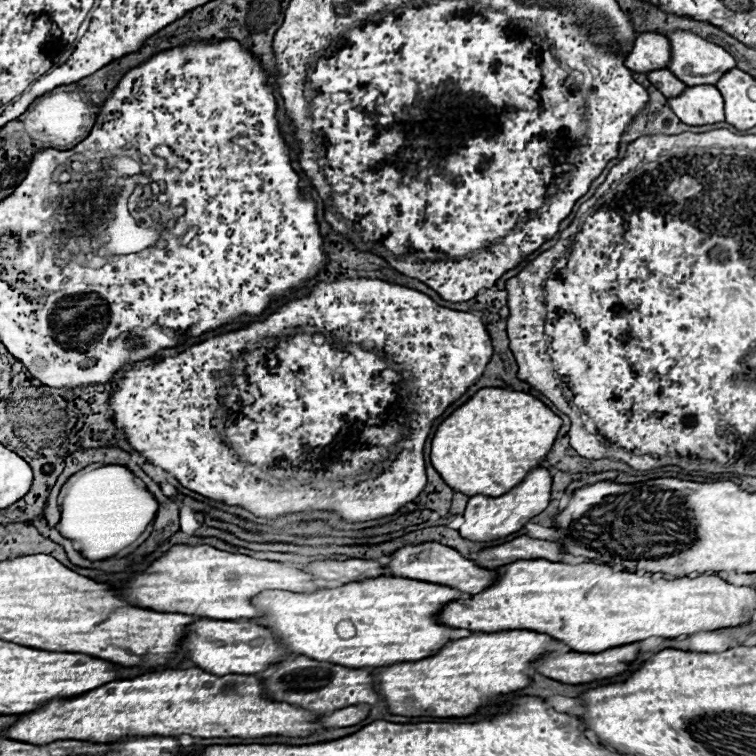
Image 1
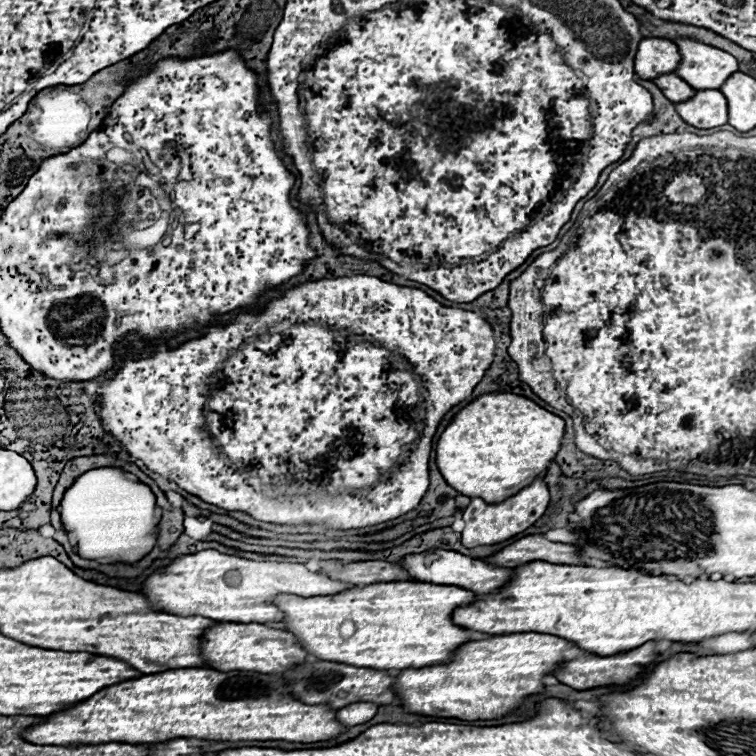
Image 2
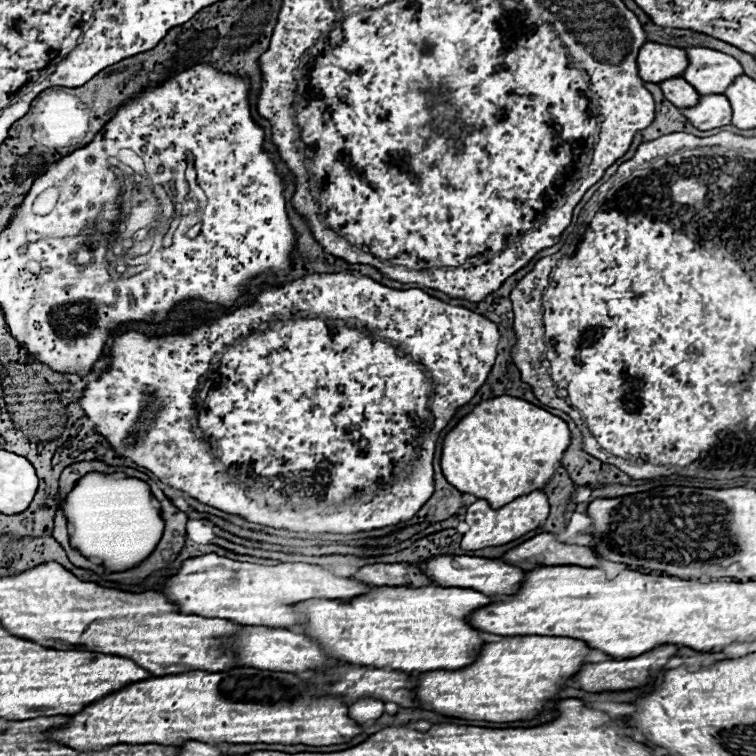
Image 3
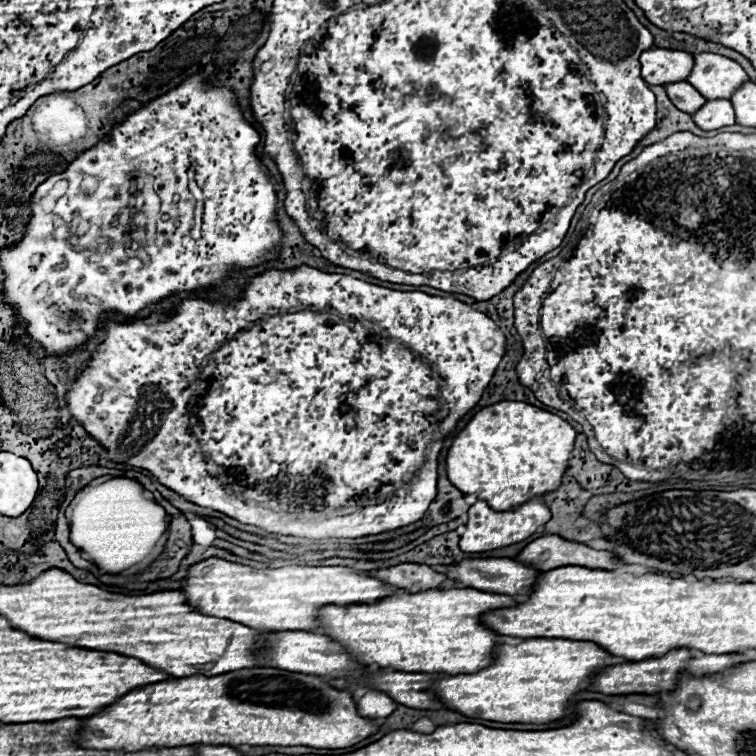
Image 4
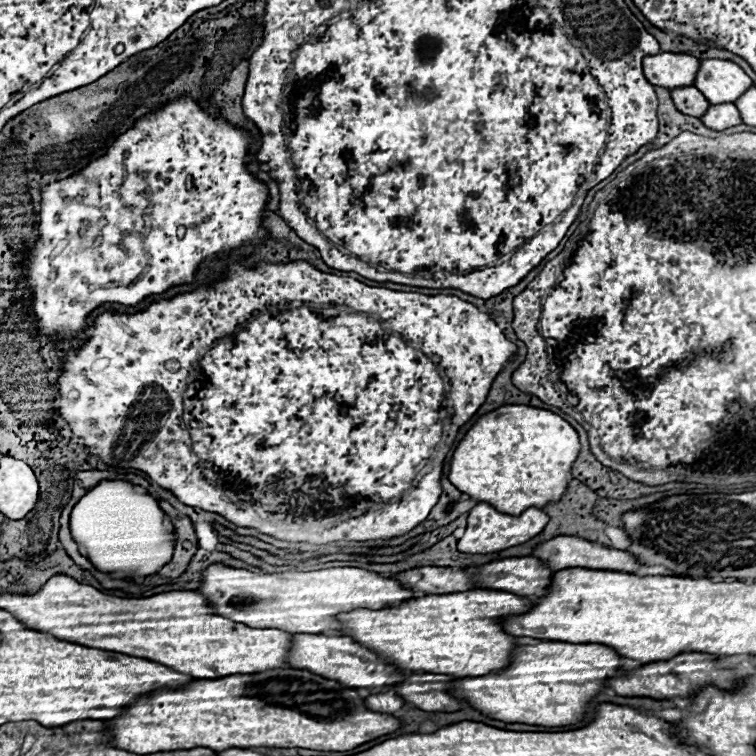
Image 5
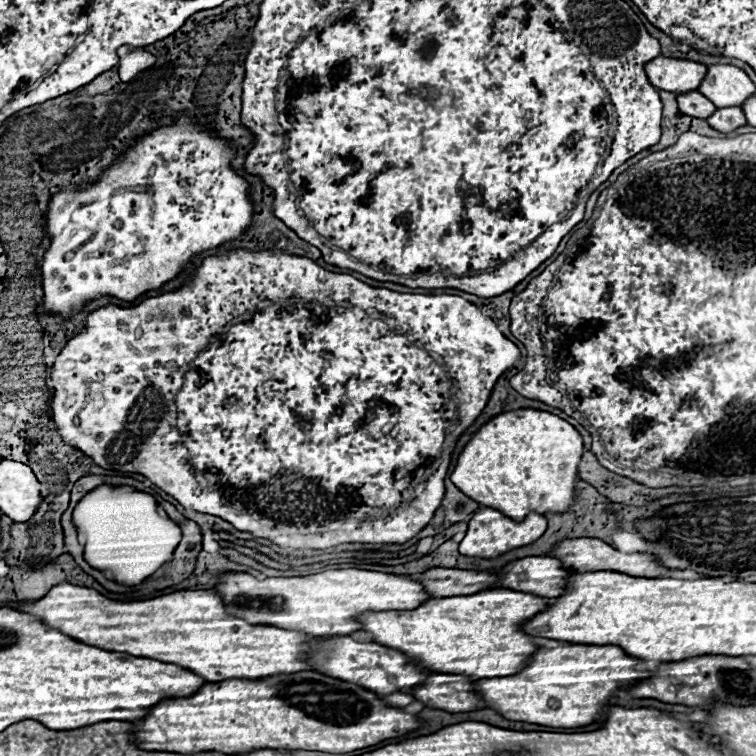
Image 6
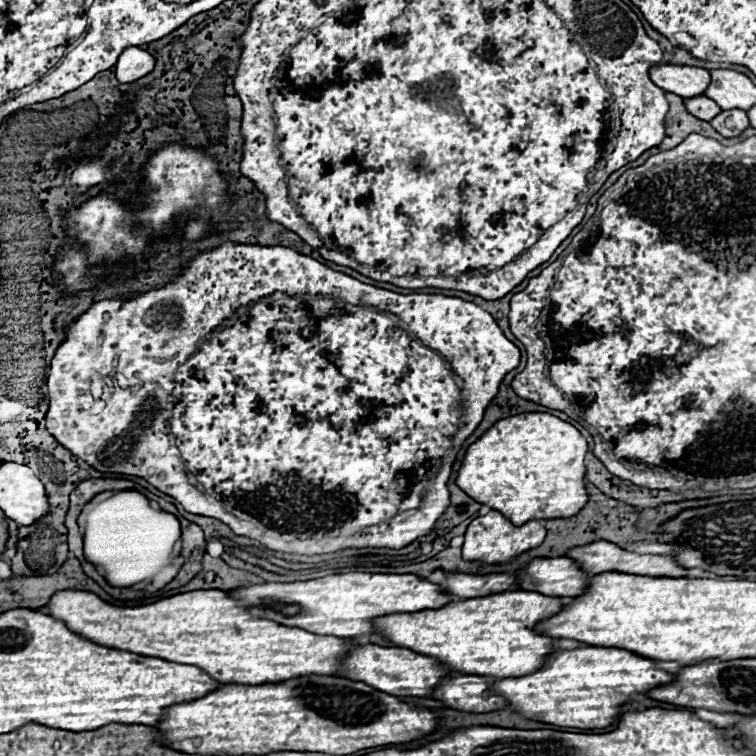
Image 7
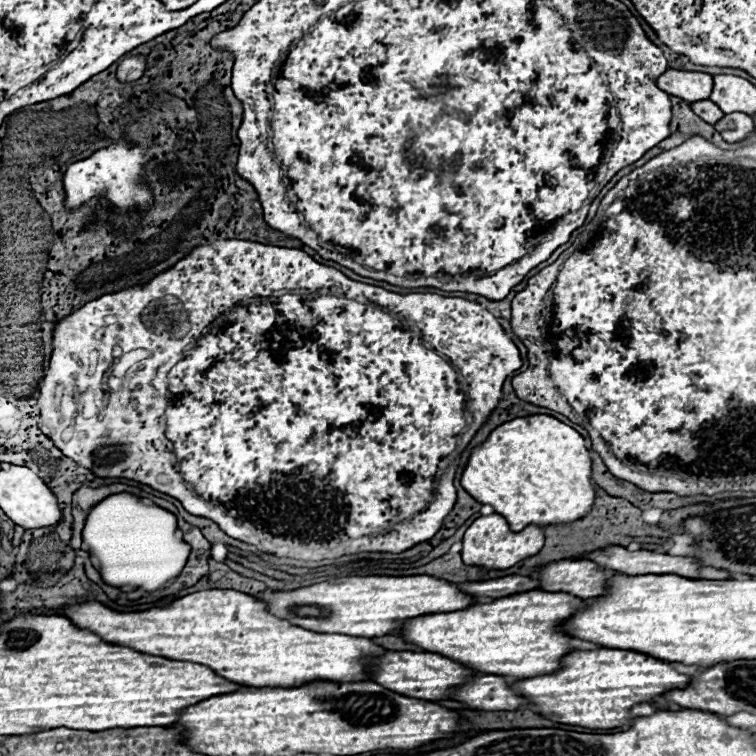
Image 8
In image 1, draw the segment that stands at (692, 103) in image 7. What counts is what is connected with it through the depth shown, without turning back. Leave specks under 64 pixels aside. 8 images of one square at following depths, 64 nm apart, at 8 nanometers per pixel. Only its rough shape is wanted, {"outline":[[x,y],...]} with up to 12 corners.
{"outline":[[670,70],[648,72],[664,96],[678,96],[686,88]]}

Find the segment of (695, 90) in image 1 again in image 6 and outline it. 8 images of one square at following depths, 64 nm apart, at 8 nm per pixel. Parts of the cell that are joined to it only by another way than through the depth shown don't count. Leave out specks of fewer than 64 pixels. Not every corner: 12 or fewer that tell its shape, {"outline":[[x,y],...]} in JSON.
{"outline":[[740,106],[718,108],[708,120],[718,132],[746,124]]}

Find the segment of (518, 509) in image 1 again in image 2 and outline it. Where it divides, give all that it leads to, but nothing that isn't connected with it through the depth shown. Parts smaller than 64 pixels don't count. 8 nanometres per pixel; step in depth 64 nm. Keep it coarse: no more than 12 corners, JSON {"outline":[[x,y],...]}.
{"outline":[[544,476],[498,504],[472,498],[462,544],[504,542],[546,512]]}

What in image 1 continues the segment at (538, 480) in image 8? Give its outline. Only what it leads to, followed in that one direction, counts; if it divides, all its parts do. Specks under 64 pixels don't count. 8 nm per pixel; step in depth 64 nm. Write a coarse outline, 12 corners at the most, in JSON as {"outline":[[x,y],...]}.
{"outline":[[480,388],[432,438],[466,496],[502,496],[562,420],[532,394]]}

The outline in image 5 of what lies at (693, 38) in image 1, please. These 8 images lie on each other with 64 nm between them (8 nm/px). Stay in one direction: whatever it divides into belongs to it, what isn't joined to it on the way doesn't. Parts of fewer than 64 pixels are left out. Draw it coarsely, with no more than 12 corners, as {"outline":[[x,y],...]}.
{"outline":[[700,60],[694,86],[710,104],[734,102],[750,76],[734,62]]}

